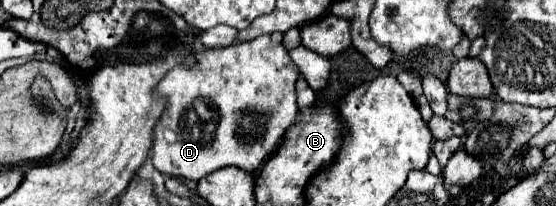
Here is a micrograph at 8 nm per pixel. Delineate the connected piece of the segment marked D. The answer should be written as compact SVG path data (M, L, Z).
M260 35L248 43L203 49L196 53L198 61L192 69L178 65L164 77L164 81L160 81L156 89L156 97L166 97L168 105L160 123L156 125L150 151L152 163L164 175L192 181L198 181L212 171L230 165L252 173L270 157L270 153L274 153L274 149L278 149L284 131L296 119L296 77L300 77L300 71L290 55L286 55L286 47L278 43L274 45L270 35Z

